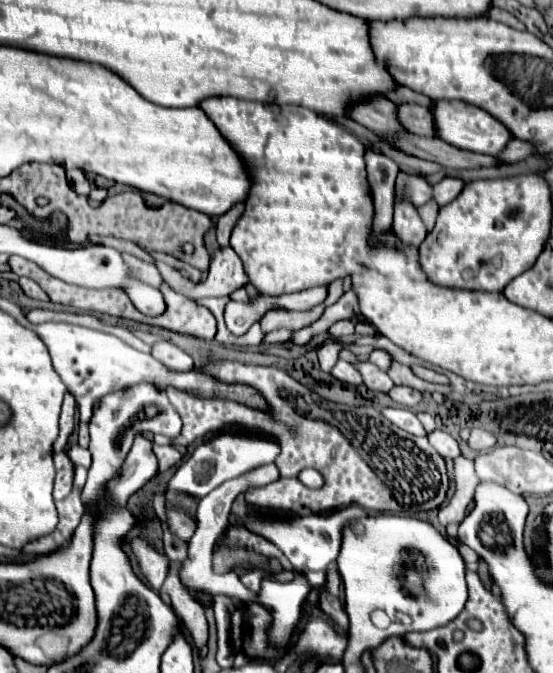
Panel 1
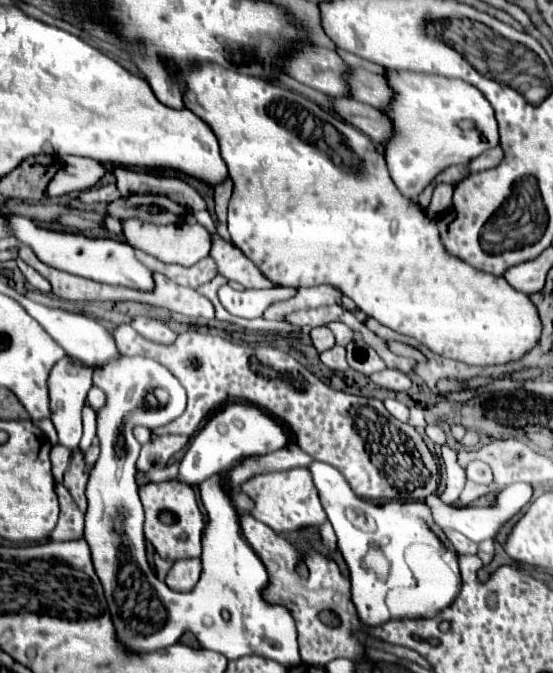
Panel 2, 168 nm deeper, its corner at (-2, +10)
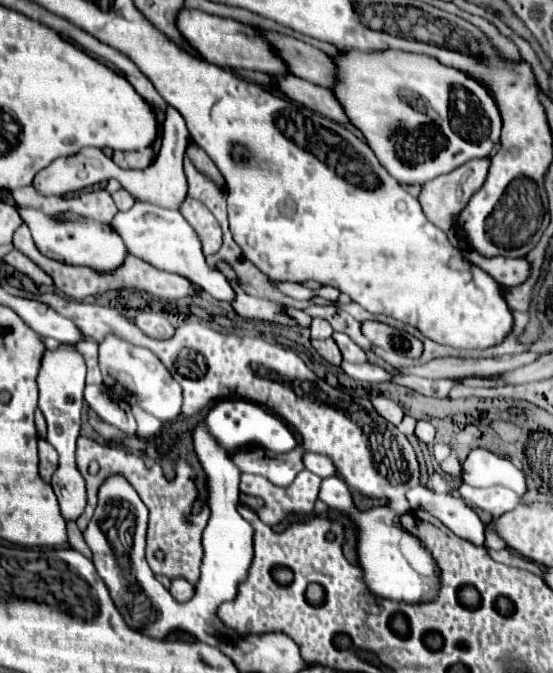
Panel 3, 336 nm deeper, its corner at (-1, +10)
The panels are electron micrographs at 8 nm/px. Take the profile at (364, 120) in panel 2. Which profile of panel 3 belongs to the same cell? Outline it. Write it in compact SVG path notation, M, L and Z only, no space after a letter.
M294 75L278 77L278 89L286 97L306 105L308 109L314 109L316 113L322 113L324 117L330 117L332 121L338 121L340 125L350 125L350 119L346 117L344 107L340 105L340 101L336 99L336 95L330 89L314 85L310 81L294 77Z

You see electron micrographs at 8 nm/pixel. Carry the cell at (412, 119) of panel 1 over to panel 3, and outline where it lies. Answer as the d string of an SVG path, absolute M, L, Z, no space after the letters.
M262 31L262 33L268 35L272 43L278 41L278 53L284 57L284 61L288 61L286 65L292 75L310 79L312 83L320 83L322 87L328 87L328 89L332 89L332 85L338 83L334 59L328 57L324 51L274 31Z

